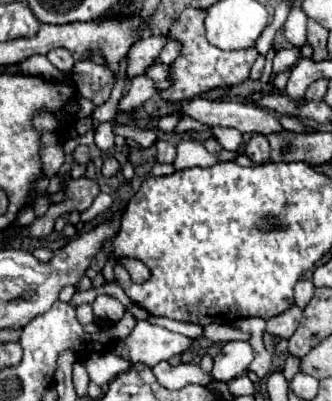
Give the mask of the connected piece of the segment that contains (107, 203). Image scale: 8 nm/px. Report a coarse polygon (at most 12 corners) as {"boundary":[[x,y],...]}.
{"boundary":[[98,194],[94,204],[82,212],[82,222],[94,220],[108,212],[114,198]]}

